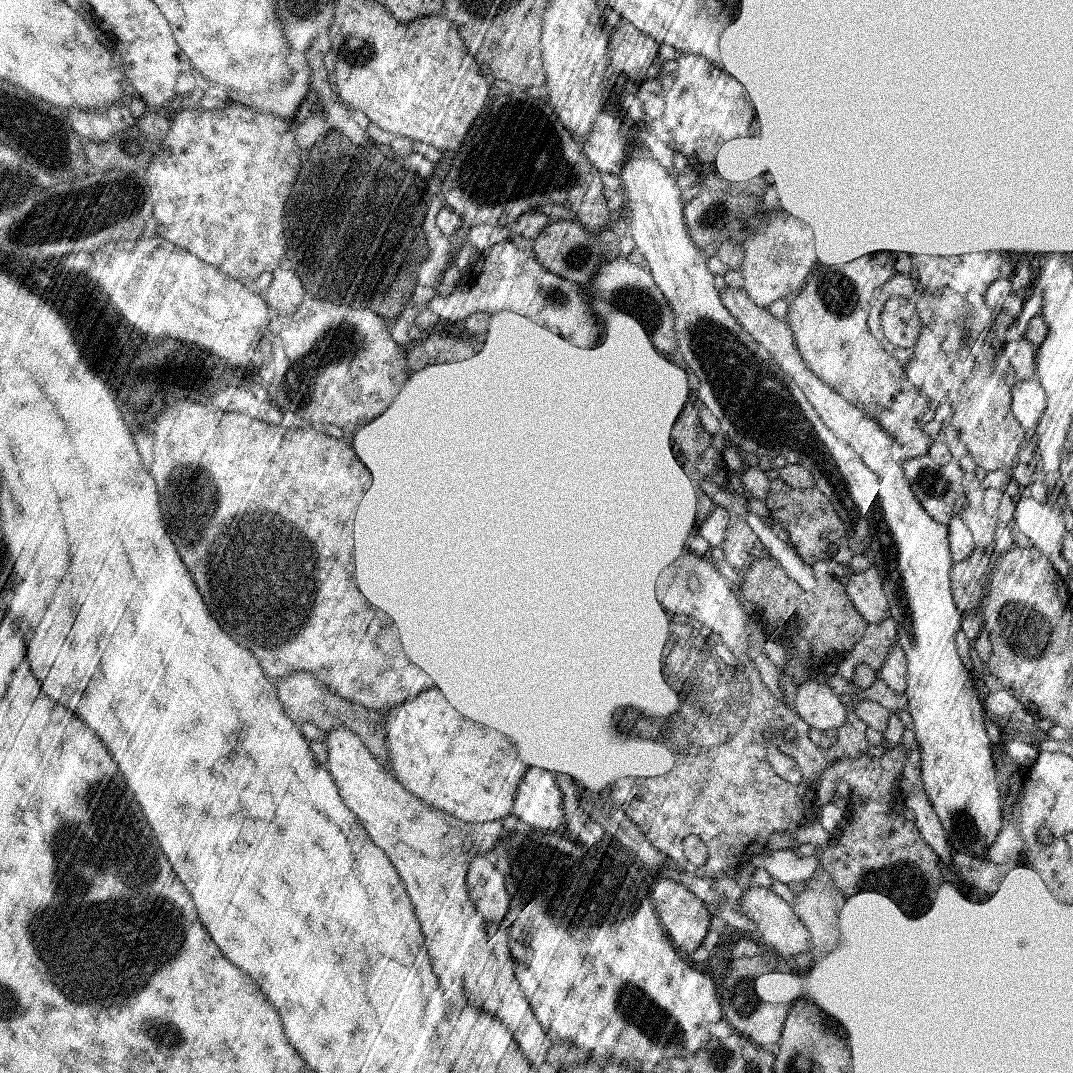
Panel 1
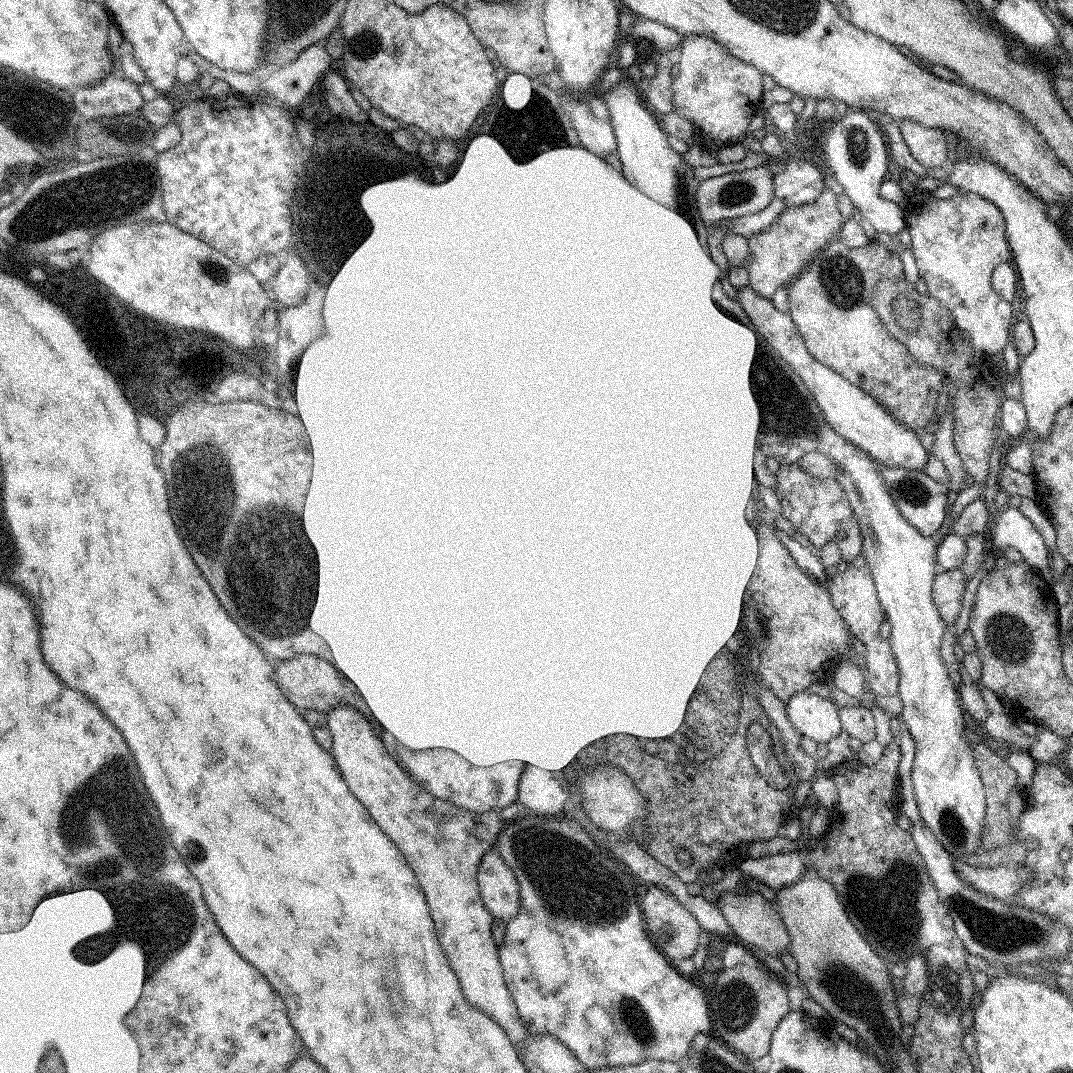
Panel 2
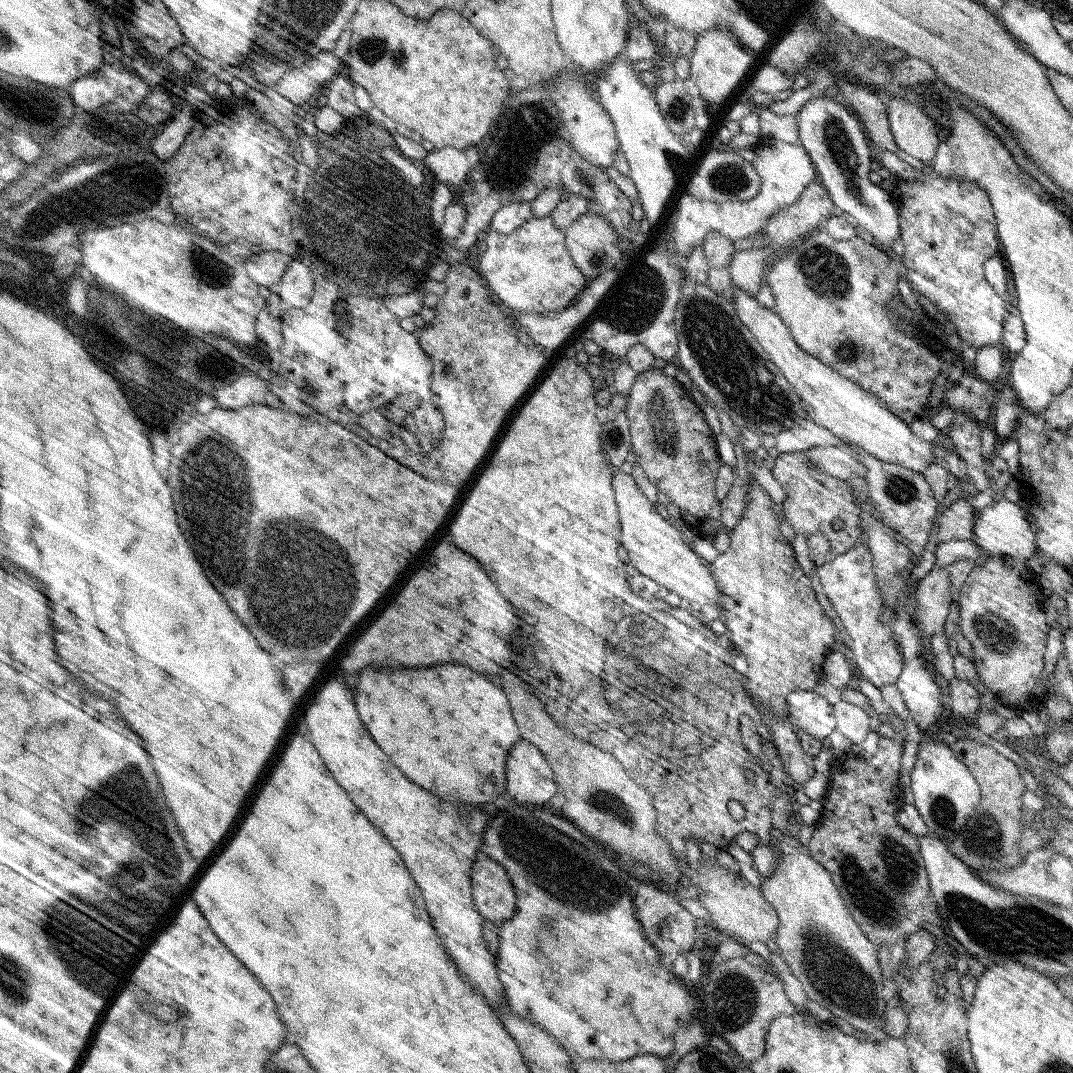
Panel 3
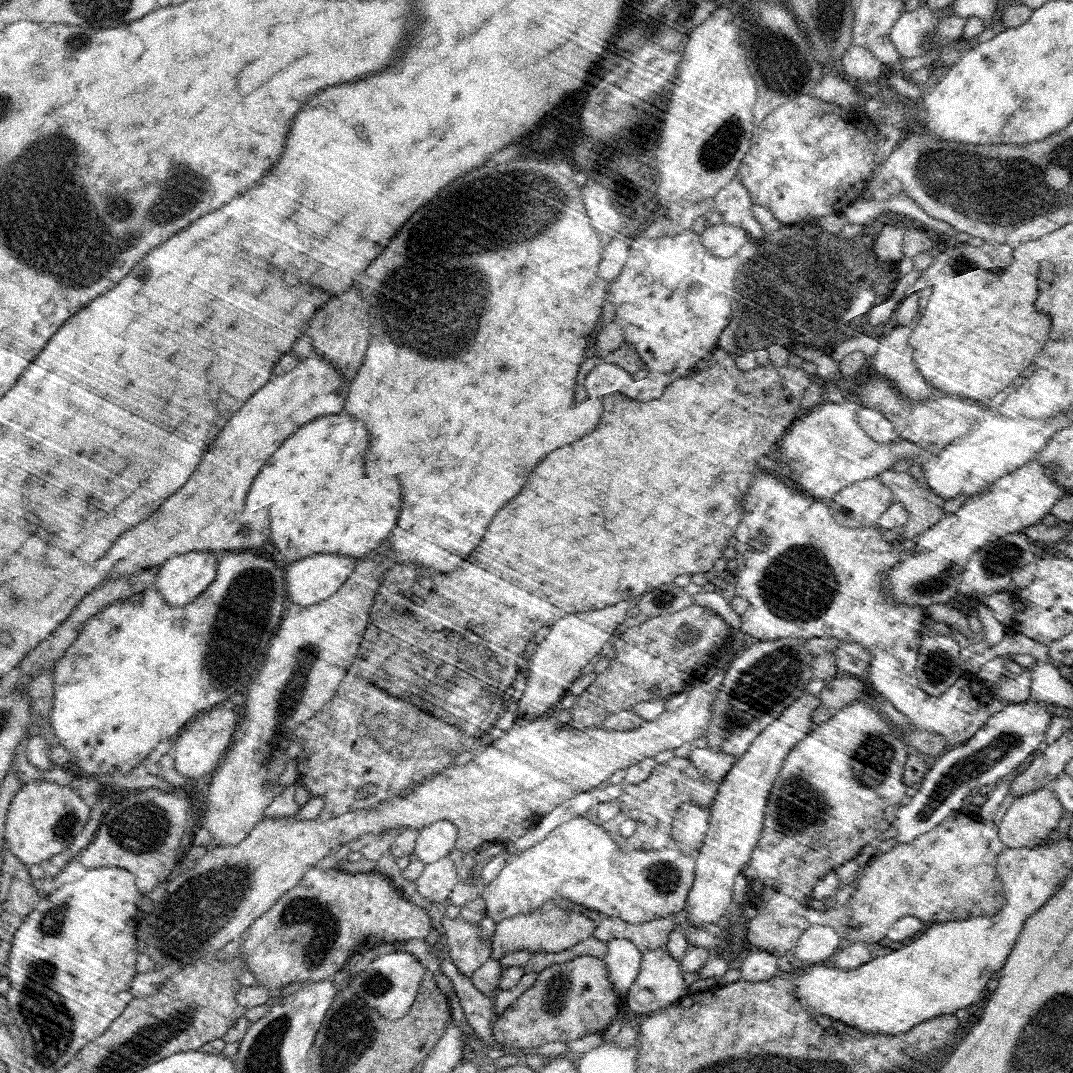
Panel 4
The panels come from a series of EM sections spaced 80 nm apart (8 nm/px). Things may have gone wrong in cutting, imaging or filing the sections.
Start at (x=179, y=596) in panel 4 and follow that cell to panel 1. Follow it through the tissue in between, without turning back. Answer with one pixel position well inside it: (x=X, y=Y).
(x=492, y=894)

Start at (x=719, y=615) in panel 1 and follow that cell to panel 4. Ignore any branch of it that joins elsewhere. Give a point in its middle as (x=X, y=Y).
(x=557, y=661)

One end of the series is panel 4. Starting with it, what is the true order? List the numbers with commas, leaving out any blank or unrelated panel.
4, 3, 2, 1

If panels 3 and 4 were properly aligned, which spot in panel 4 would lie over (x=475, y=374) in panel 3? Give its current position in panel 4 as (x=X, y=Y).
(x=703, y=421)

